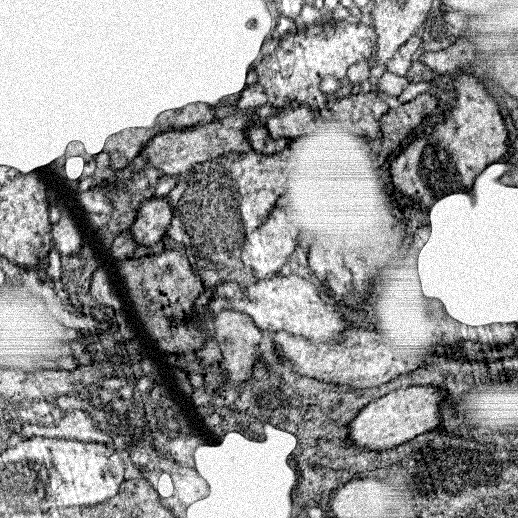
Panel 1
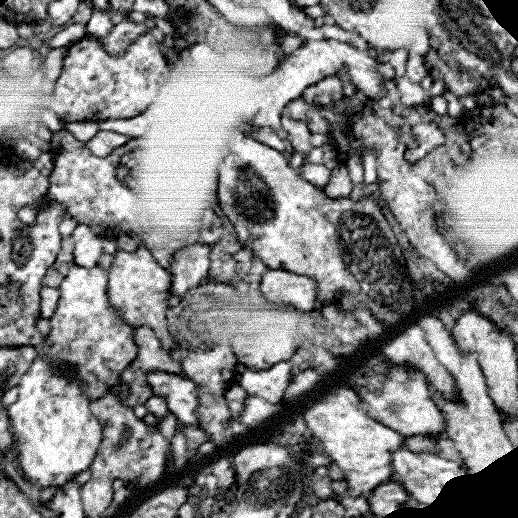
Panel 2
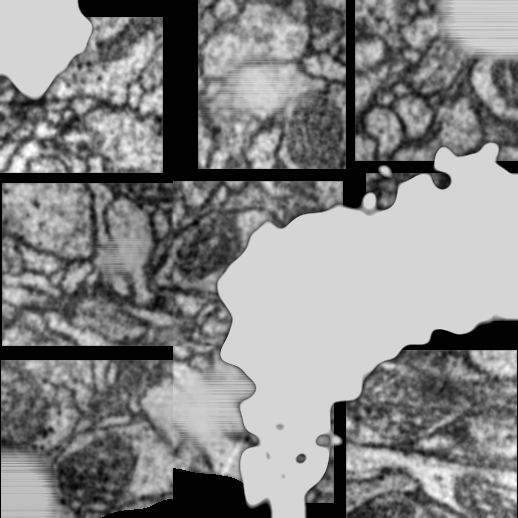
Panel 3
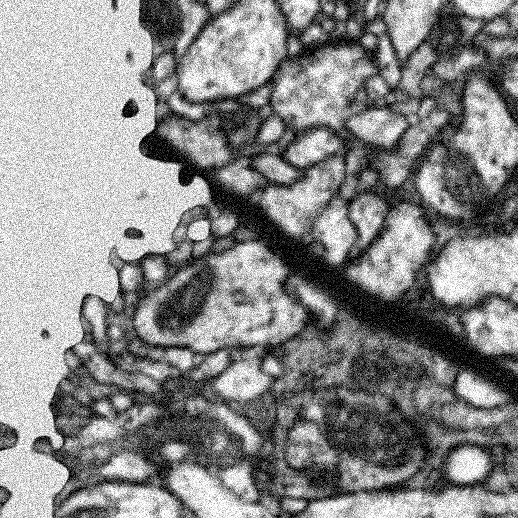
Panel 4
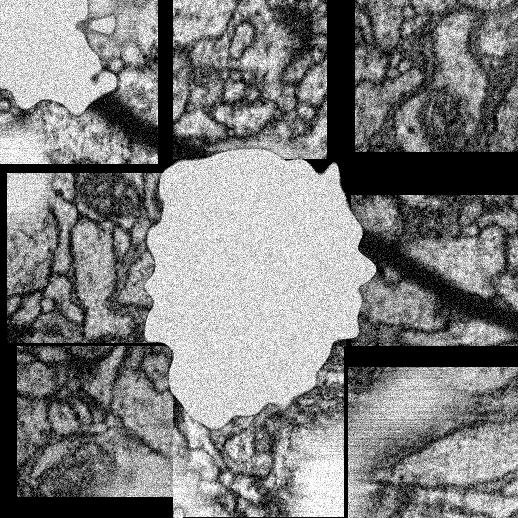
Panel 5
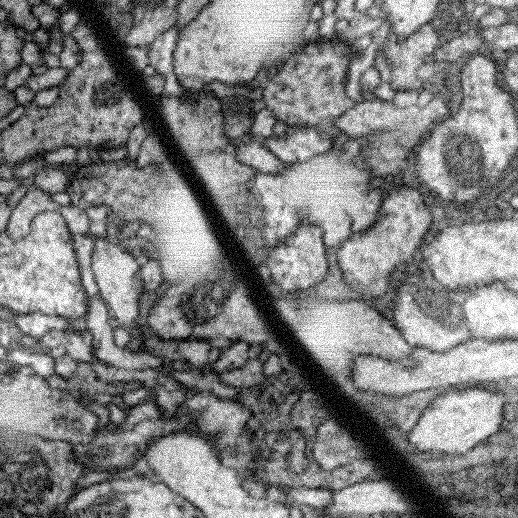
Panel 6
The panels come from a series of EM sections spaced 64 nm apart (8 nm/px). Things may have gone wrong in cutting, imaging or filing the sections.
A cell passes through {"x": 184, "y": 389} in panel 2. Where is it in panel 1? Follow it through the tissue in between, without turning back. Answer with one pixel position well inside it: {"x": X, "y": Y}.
{"x": 296, "y": 121}

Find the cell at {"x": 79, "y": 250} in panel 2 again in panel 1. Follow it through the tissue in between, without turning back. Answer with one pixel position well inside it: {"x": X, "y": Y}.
{"x": 77, "y": 150}

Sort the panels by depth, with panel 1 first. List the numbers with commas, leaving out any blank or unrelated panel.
1, 4, 6, 3, 5, 2

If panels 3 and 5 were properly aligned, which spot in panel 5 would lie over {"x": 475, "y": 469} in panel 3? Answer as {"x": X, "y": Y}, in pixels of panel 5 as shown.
{"x": 447, "y": 494}

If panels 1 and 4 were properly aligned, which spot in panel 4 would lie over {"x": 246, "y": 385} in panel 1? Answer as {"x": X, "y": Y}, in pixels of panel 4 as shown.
{"x": 341, "y": 358}

